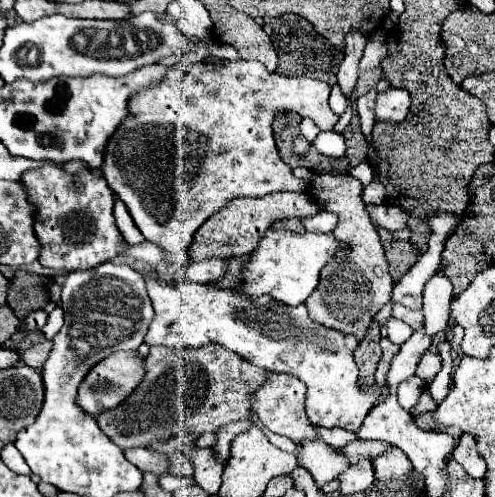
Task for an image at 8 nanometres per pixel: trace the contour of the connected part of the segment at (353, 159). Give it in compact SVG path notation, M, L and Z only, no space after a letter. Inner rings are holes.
M346 128L346 158L350 166L356 166L360 162L366 162L366 152L368 152L368 142L364 134L358 128Z

